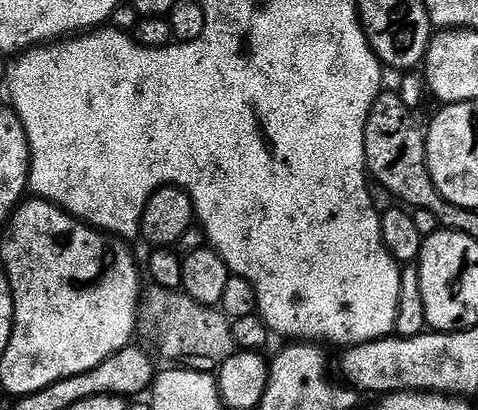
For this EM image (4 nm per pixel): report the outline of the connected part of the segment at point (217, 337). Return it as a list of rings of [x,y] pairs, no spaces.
[[[154,284],[148,285],[148,287],[148,290],[146,287],[146,290],[140,295],[136,333],[154,344],[166,367],[211,372],[235,353],[237,347],[233,340],[230,319],[220,309],[201,305],[180,290],[165,289]]]

